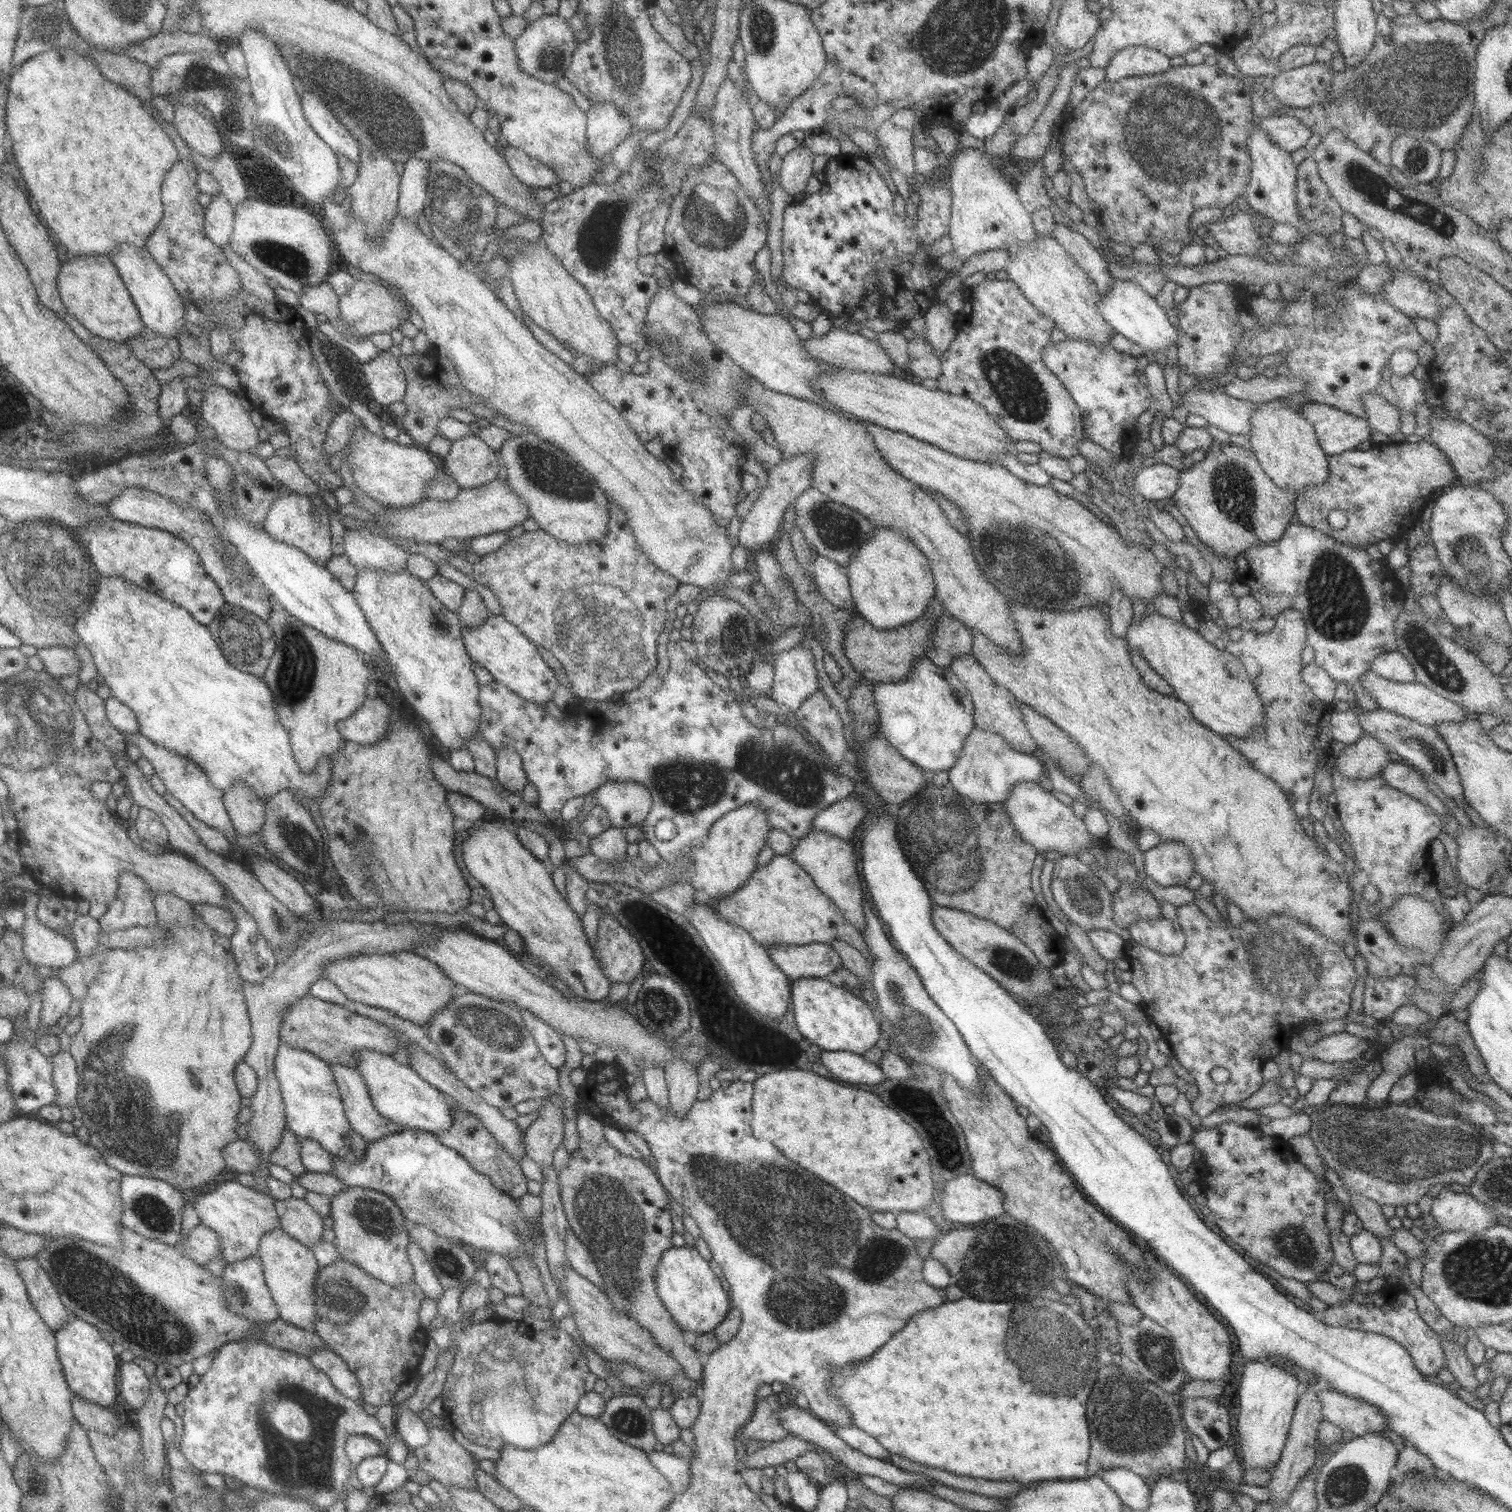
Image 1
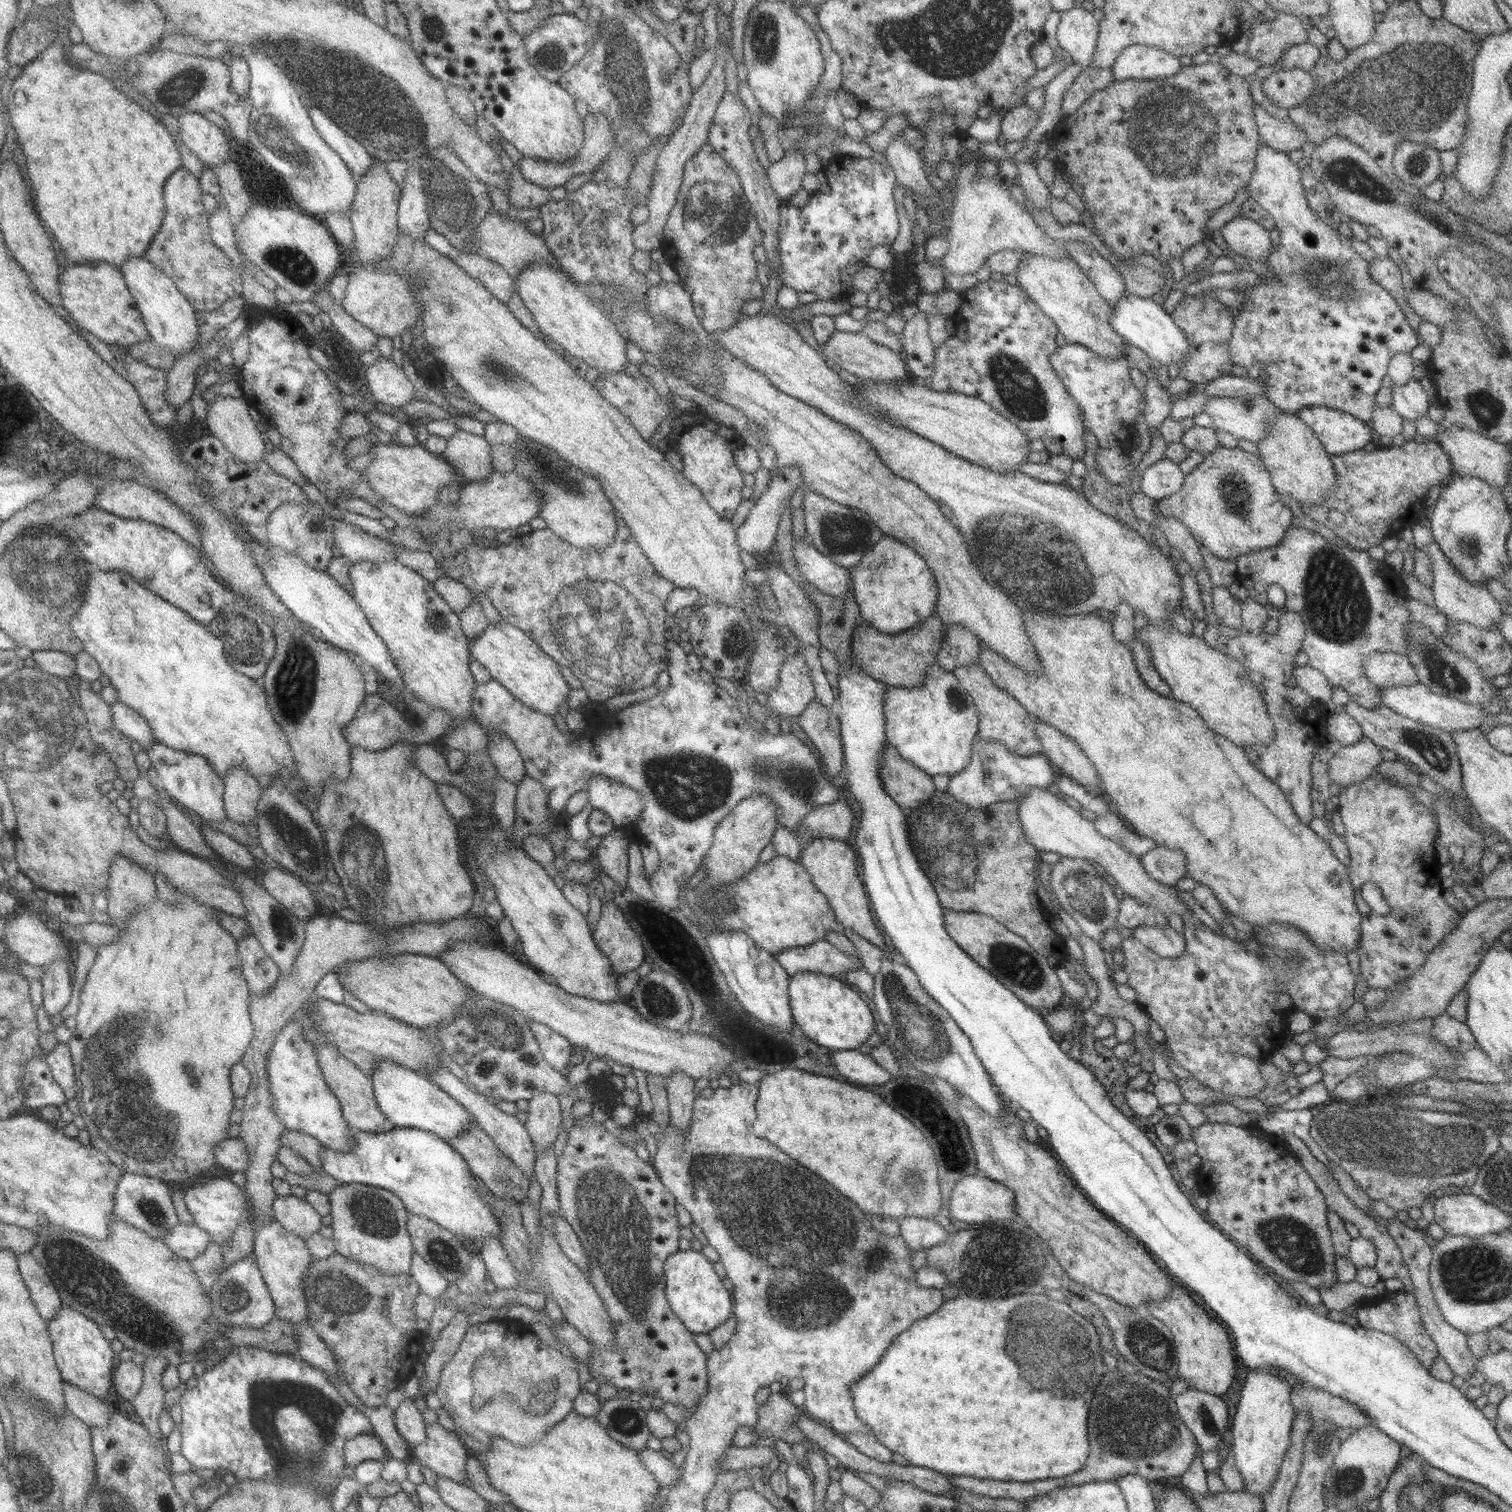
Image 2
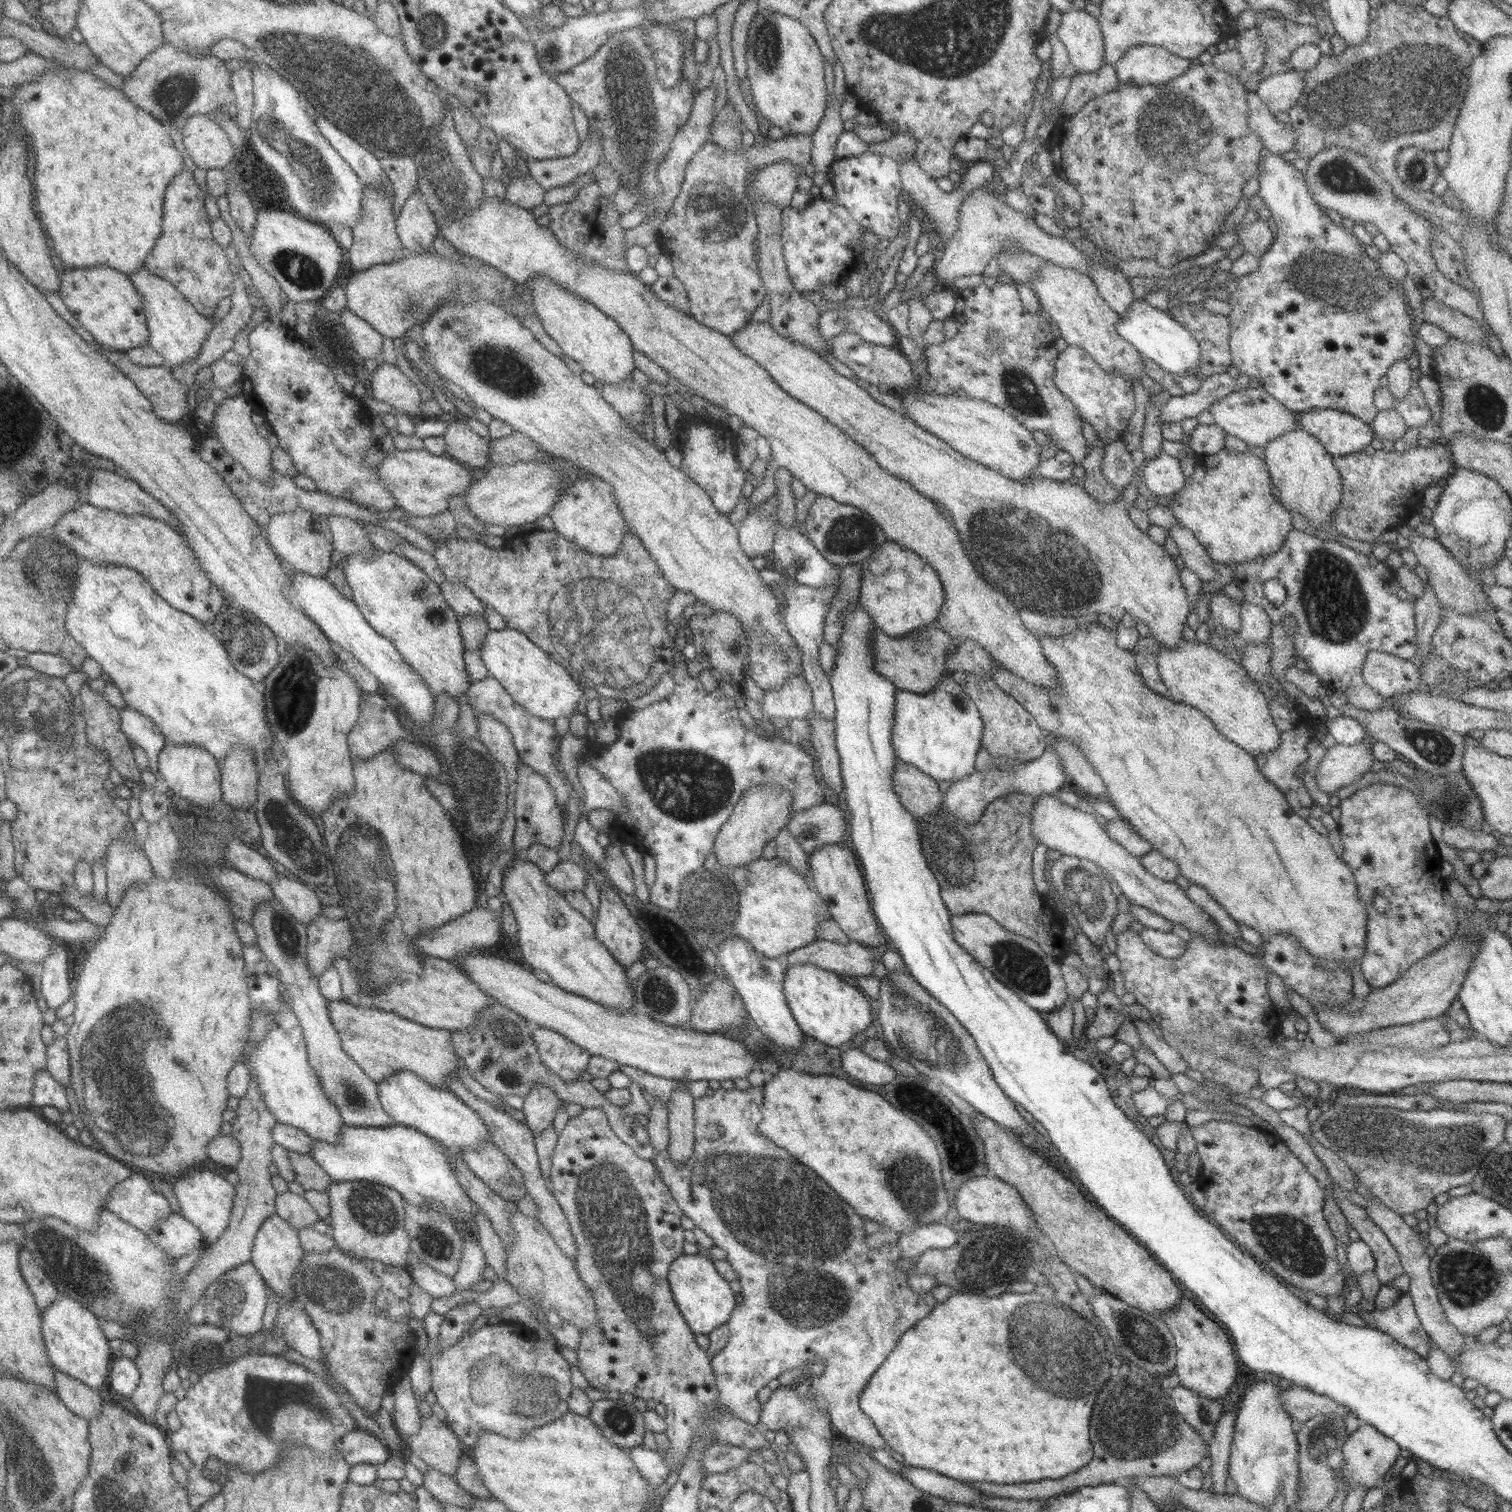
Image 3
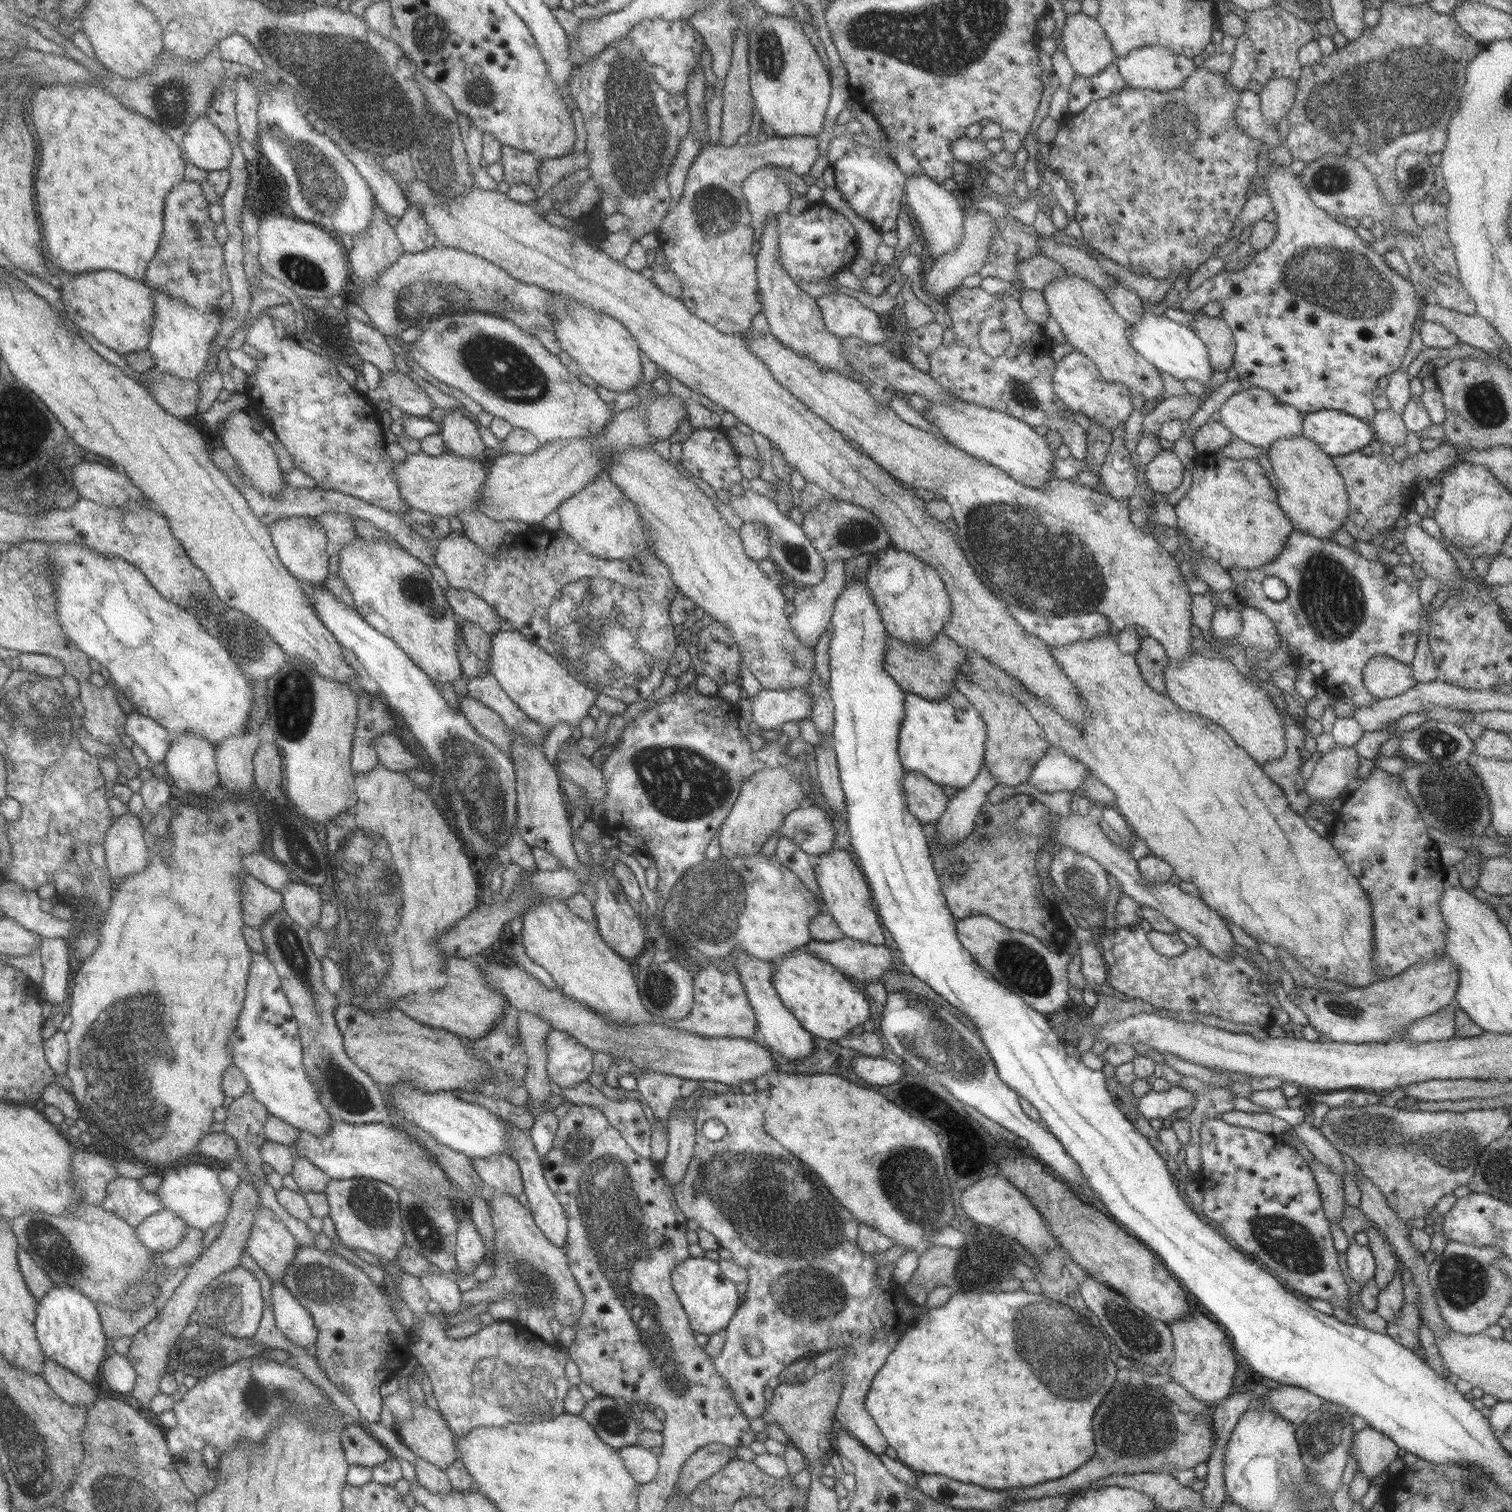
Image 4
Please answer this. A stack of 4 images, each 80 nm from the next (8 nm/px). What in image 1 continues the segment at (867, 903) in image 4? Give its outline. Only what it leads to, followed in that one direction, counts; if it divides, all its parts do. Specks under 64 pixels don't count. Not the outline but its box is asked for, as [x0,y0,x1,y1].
[789,830,866,931]

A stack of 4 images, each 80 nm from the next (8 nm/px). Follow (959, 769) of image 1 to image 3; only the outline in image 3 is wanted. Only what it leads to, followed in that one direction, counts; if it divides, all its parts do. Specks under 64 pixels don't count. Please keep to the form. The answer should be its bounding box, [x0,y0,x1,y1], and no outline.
[942,745,1074,825]

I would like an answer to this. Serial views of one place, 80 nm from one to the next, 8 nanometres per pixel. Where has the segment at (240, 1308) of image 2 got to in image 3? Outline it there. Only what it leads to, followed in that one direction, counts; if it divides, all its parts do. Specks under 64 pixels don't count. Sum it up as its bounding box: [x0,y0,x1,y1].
[200,1261,268,1336]

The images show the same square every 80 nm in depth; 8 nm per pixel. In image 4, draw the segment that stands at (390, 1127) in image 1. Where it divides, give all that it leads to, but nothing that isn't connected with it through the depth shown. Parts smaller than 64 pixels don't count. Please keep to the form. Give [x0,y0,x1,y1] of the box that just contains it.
[258,907,392,1125]

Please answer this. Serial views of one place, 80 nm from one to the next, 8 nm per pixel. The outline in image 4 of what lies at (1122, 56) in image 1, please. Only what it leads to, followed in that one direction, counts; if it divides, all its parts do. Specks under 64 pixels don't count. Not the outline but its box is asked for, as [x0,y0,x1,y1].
[1116,45,1197,92]

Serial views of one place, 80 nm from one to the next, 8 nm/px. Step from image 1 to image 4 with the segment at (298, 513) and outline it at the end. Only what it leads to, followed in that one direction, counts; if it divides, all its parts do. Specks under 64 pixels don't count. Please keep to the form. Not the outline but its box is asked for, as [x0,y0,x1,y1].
[269,515,330,586]

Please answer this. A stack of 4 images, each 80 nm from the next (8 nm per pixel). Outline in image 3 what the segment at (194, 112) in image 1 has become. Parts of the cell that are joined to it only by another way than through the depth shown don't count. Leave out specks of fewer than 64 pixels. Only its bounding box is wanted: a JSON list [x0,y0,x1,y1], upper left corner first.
[182,115,236,169]

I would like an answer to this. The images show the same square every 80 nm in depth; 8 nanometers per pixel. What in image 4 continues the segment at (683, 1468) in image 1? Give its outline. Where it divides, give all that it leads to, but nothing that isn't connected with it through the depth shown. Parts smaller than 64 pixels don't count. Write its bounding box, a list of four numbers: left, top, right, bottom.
[618,1445,660,1485]

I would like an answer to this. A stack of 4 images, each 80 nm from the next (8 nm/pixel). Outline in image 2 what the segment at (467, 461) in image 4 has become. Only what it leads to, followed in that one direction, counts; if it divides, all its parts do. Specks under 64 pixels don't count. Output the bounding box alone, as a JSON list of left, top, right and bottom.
[363,442,464,516]

